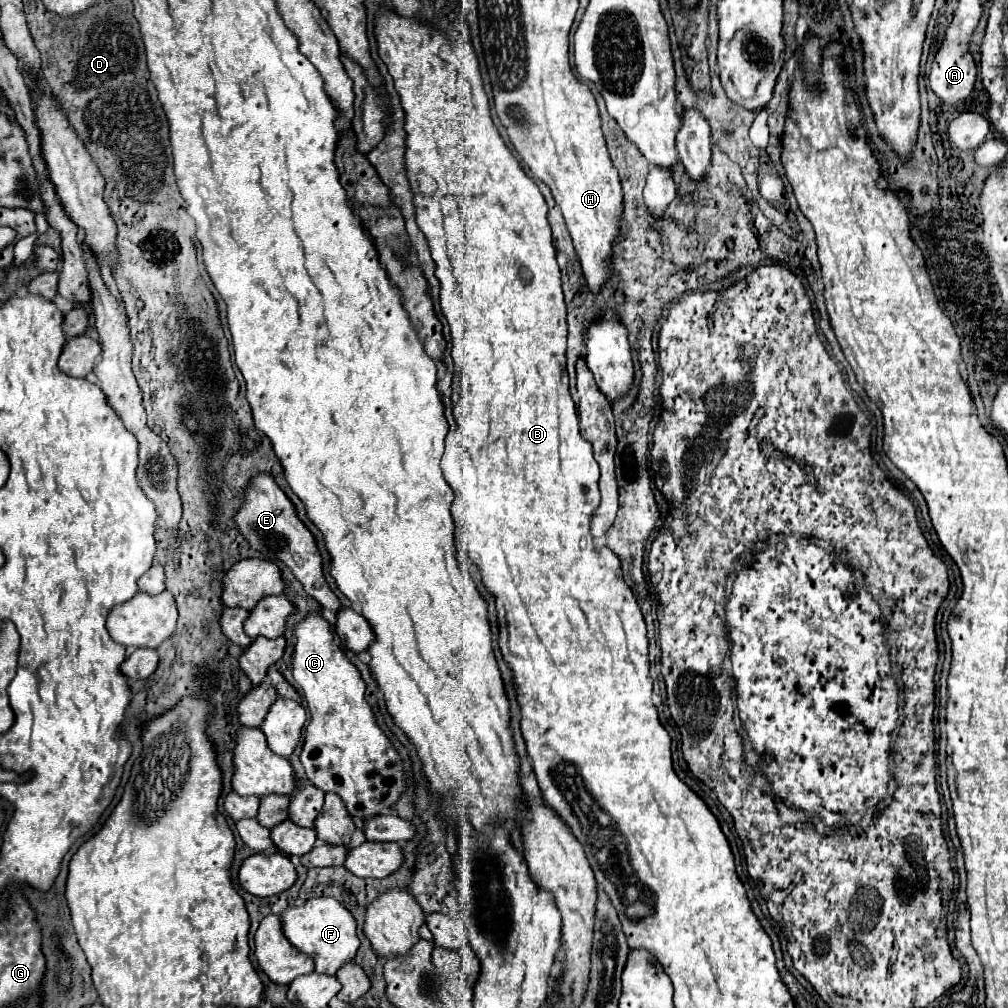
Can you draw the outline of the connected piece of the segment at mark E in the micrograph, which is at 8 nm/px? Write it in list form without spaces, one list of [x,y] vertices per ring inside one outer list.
[[[263,473],[253,479],[253,485],[249,485],[249,493],[245,495],[245,505],[237,513],[235,521],[237,521],[241,535],[249,541],[249,545],[269,559],[279,557],[293,571],[293,575],[303,583],[307,595],[311,595],[321,607],[331,609],[333,613],[337,613],[341,609],[337,595],[329,589],[329,585],[323,577],[323,557],[317,549],[317,543],[315,543],[311,531],[297,517],[293,503],[277,487],[277,483],[271,475]]]

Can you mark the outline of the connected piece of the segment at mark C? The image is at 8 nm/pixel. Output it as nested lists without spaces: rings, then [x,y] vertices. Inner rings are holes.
[[[307,615],[295,629],[293,677],[305,693],[311,713],[299,757],[307,777],[325,793],[339,793],[351,817],[367,821],[387,813],[405,791],[403,761],[375,721],[357,667],[333,643],[329,623],[321,615]]]

